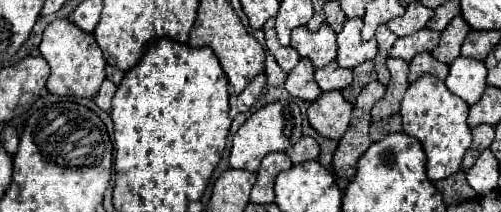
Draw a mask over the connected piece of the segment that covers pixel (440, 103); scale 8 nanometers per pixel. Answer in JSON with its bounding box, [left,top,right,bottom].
[401,75,471,181]

